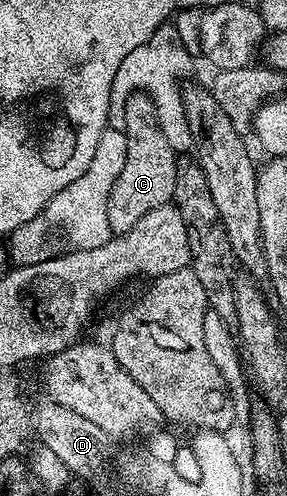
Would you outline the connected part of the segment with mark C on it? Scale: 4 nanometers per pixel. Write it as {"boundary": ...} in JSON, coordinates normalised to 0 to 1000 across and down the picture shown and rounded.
{"boundary":[[[463,185],[422,220],[429,250],[422,262],[443,274],[443,308],[436,337],[408,351],[408,367],[394,367],[394,383],[380,391],[373,429],[390,470],[446,468],[519,423],[547,423],[568,411],[599,409],[617,367],[617,343],[627,325],[603,294],[575,270],[561,270],[561,254],[540,236],[540,216],[502,185]]]}

